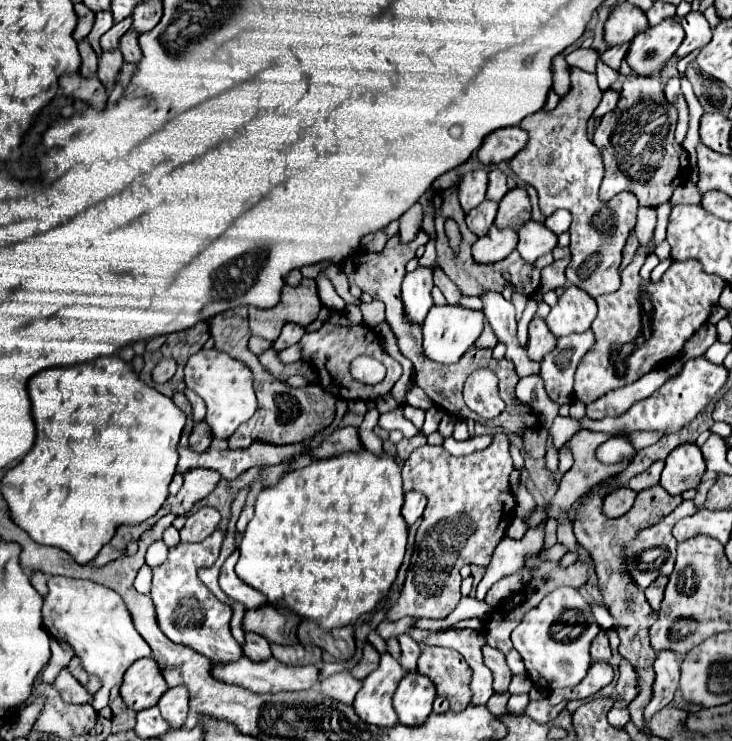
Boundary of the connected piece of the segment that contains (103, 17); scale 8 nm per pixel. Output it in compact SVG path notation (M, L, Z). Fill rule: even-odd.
M98 11L98 13L96 13L96 23L94 23L94 27L92 27L90 35L88 35L88 41L90 41L92 49L94 49L98 55L102 53L98 41L100 41L100 37L102 37L112 25L114 25L114 19L112 19L112 13L110 13L110 11Z

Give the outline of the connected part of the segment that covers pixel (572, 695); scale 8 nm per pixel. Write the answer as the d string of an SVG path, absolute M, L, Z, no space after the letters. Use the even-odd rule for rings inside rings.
M598 661L598 663L592 663L592 667L588 669L586 677L574 685L574 687L568 687L568 689L554 689L552 695L548 697L548 701L552 705L558 705L560 701L570 701L570 699L586 699L594 693L598 693L602 687L606 687L614 677L614 671L610 667L610 663L604 663L604 661Z

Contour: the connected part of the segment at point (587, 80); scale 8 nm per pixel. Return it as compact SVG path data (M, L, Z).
M578 67L570 69L570 81L570 91L560 99L556 109L532 113L520 123L520 127L528 131L530 139L526 147L510 159L510 169L538 191L540 211L546 217L556 209L568 209L572 213L572 261L566 269L566 279L570 285L576 285L588 295L598 297L620 287L620 253L628 233L636 225L638 199L628 191L616 195L608 203L598 199L598 187L602 181L602 157L598 147L586 137L586 121L598 107L602 91L596 83L596 75Z

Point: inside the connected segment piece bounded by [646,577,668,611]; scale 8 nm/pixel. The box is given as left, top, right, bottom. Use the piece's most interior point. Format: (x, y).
(654, 593)

